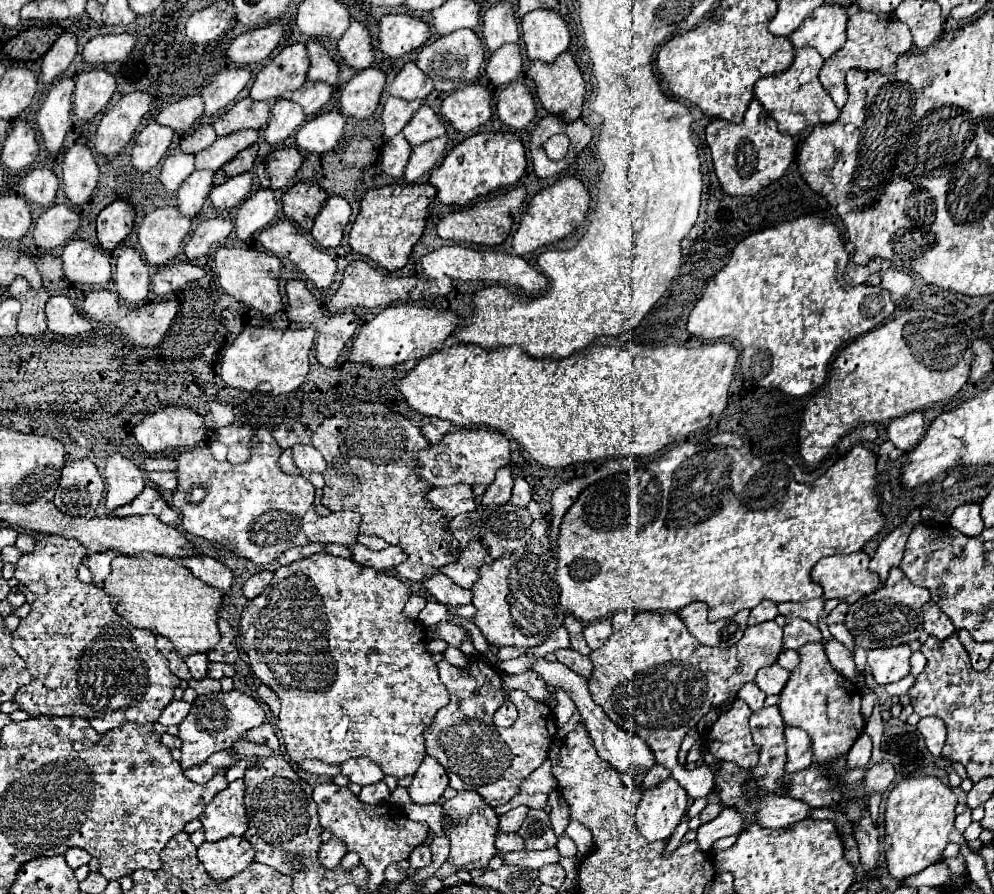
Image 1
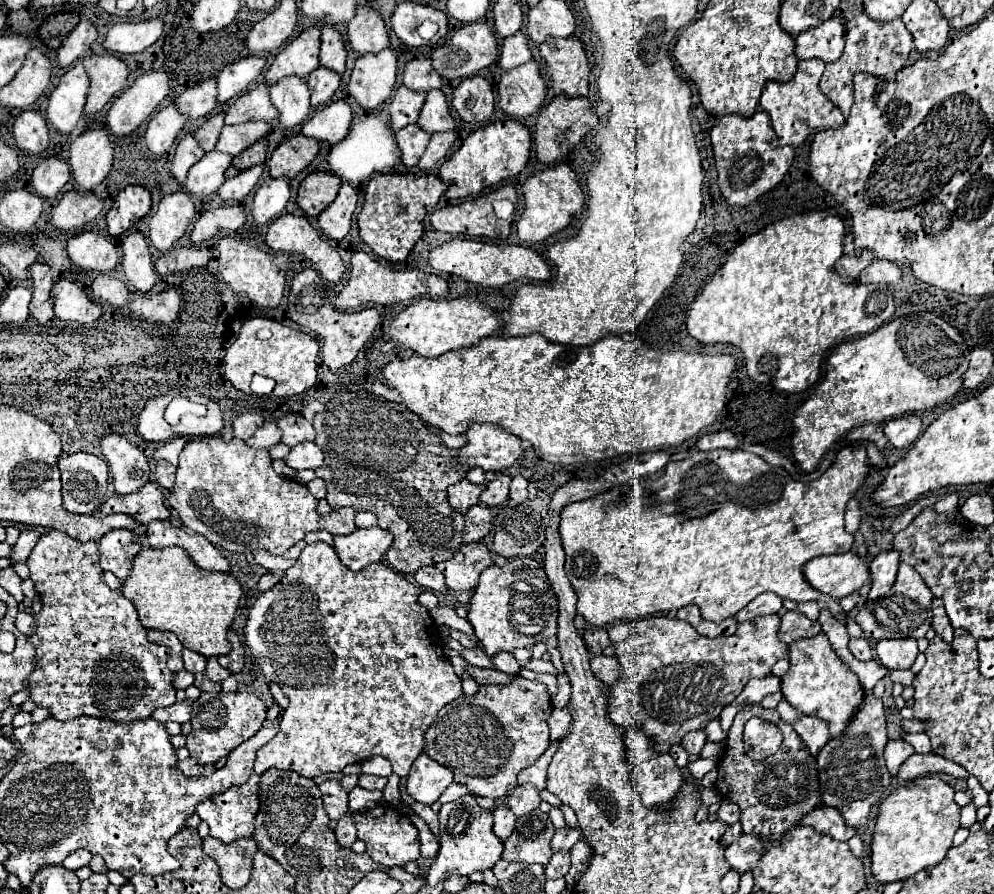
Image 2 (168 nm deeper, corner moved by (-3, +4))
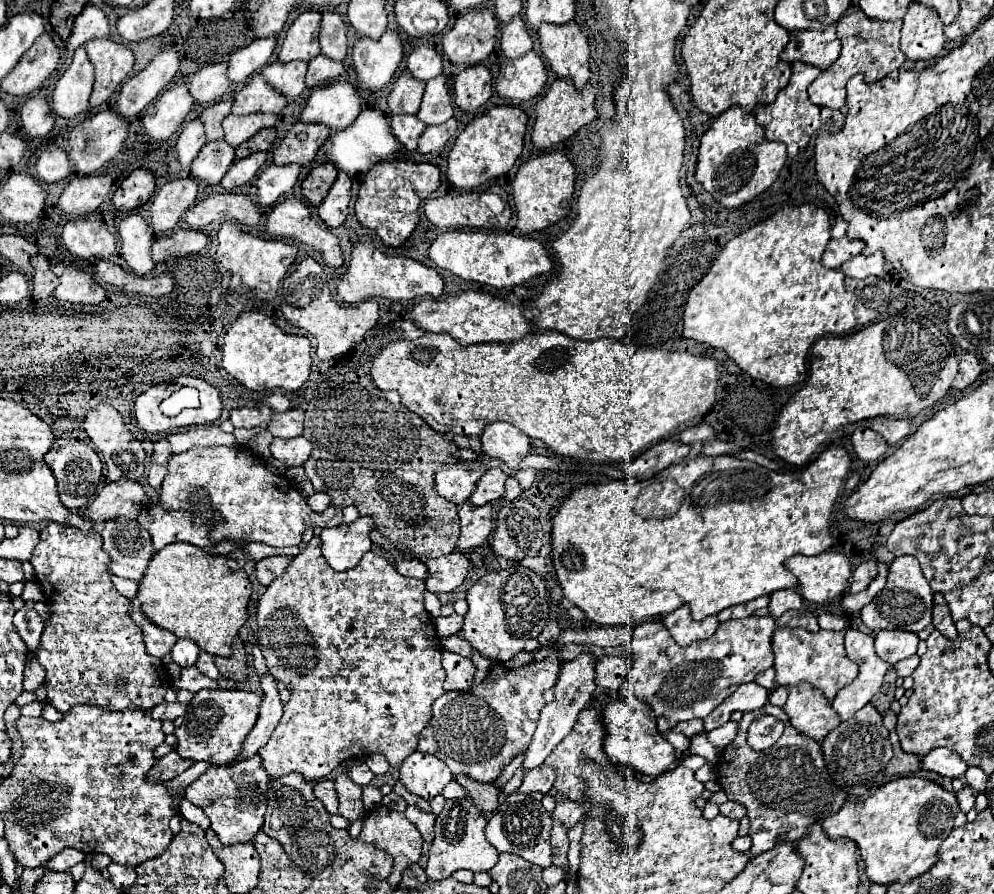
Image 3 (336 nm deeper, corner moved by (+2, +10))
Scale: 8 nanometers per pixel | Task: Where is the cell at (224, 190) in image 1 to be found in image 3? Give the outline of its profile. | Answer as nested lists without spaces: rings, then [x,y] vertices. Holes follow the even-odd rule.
[[[254,152],[252,156],[234,162],[234,164],[230,166],[228,174],[226,174],[226,176],[222,178],[222,182],[220,182],[222,188],[224,188],[226,192],[232,192],[232,190],[248,184],[248,182],[256,176],[256,172],[260,170],[260,166],[262,166],[264,162],[266,162],[266,152]]]

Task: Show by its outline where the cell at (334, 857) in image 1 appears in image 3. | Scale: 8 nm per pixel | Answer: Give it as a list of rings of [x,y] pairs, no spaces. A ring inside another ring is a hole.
[[[340,774],[336,778],[336,790],[338,790],[338,798],[340,798],[338,814],[348,818],[350,822],[354,822],[358,816],[362,816],[362,812],[364,812],[362,786],[354,784],[348,774]]]

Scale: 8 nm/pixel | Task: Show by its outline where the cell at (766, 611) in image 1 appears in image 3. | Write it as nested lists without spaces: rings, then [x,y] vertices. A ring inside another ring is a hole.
[[[760,596],[760,598],[756,598],[756,600],[750,600],[750,602],[744,602],[744,604],[736,604],[736,606],[730,606],[730,608],[726,608],[726,610],[718,612],[716,618],[718,618],[720,622],[726,622],[726,620],[730,620],[730,618],[746,618],[746,616],[752,616],[756,610],[766,608],[768,602],[770,602],[768,596]]]

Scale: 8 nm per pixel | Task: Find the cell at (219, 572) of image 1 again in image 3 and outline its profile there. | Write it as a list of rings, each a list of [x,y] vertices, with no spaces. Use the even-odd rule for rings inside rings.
[[[150,504],[142,508],[136,520],[150,532],[154,550],[160,550],[172,542],[188,542],[206,552],[210,552],[214,546],[208,538],[210,530],[206,526],[196,528],[194,516],[190,516],[190,512],[166,510],[162,504]]]

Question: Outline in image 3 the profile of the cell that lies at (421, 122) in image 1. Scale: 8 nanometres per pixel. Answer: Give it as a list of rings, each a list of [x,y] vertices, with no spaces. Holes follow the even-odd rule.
[[[440,74],[432,80],[428,80],[422,106],[418,110],[418,118],[424,124],[442,124],[454,114],[454,102],[450,98],[448,86],[446,86],[446,76]]]

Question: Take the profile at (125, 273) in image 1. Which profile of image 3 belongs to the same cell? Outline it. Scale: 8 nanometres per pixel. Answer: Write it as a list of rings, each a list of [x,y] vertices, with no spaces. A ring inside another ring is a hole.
[[[140,214],[126,216],[120,226],[120,256],[126,260],[126,264],[140,276],[148,274],[154,268],[150,246],[154,242],[154,232],[150,230],[148,222]]]

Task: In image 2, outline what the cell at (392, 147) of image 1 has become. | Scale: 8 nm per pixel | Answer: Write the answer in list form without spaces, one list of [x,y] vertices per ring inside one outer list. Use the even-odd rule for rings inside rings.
[[[411,124],[403,130],[397,132],[397,144],[399,144],[399,150],[401,150],[401,162],[407,166],[407,168],[413,168],[421,154],[425,152],[425,146],[429,144],[429,134],[423,132],[417,124]]]

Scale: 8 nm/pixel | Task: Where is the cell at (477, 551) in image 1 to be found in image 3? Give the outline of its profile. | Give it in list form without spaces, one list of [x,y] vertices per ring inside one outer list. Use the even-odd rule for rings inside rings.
[[[452,552],[436,560],[424,560],[424,562],[428,566],[428,576],[424,584],[426,584],[426,590],[434,594],[452,592],[464,582],[470,570],[470,560],[462,552]]]

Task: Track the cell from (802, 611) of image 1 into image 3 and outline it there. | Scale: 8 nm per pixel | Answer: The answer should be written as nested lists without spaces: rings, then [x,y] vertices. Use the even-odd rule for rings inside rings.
[[[786,588],[786,590],[778,590],[778,592],[770,594],[768,610],[770,610],[770,616],[772,616],[772,618],[780,618],[786,610],[800,608],[802,602],[804,602],[804,600],[802,600],[802,596],[798,594],[798,590]]]

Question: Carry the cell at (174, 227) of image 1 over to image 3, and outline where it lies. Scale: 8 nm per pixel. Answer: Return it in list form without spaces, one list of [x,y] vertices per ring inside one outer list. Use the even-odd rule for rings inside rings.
[[[192,178],[172,180],[164,184],[150,206],[150,220],[156,234],[164,234],[176,228],[180,218],[188,212],[188,208],[198,198],[198,182]]]

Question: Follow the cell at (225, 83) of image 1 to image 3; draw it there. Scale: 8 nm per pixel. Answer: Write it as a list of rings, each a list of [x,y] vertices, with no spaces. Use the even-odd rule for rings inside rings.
[[[266,36],[266,38],[256,38],[252,40],[252,44],[236,50],[230,58],[228,78],[234,84],[246,82],[252,74],[262,70],[270,62],[270,56],[274,54],[276,44],[278,44],[276,36]]]

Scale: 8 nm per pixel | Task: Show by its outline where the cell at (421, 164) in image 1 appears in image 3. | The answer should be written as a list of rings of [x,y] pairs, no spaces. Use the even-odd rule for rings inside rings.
[[[450,118],[448,122],[438,124],[438,126],[426,126],[418,142],[418,152],[428,154],[428,152],[440,150],[452,138],[454,132],[456,132],[456,118]]]

